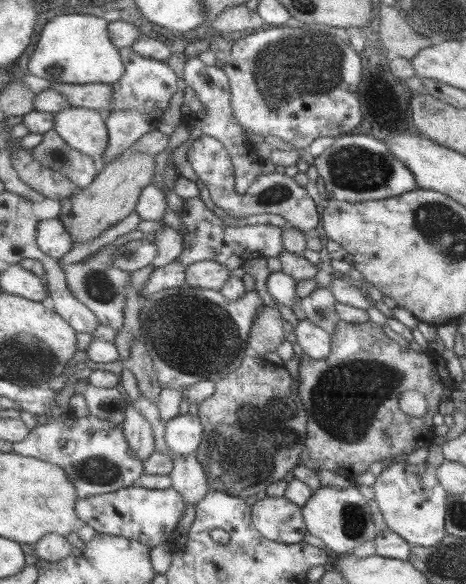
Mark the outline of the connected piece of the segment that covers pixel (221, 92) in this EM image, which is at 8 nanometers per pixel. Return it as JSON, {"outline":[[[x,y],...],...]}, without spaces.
{"outline":[[[193,57],[184,65],[184,76],[183,83],[194,89],[199,101],[203,104],[203,108],[184,119],[184,122],[191,126],[191,134],[185,142],[173,150],[173,165],[175,165],[179,175],[196,181],[200,188],[200,197],[210,209],[216,212],[218,217],[227,221],[228,224],[244,226],[247,222],[253,222],[256,225],[275,225],[285,230],[291,228],[288,221],[282,216],[259,213],[250,217],[231,217],[229,213],[226,213],[224,209],[215,204],[207,185],[199,179],[199,175],[195,173],[193,165],[190,163],[189,149],[194,141],[202,136],[212,136],[219,139],[227,147],[229,152],[228,161],[234,166],[234,179],[236,181],[234,189],[240,195],[248,192],[250,186],[264,173],[264,160],[262,156],[256,153],[256,145],[244,138],[245,127],[235,114],[234,99],[232,98],[232,91],[230,91],[230,79],[228,79],[226,71],[223,68],[220,69],[220,67],[208,66],[204,61],[200,61],[198,57]]]}

